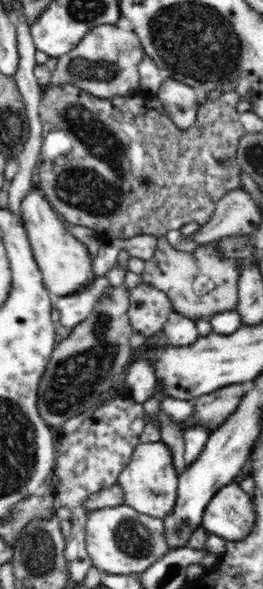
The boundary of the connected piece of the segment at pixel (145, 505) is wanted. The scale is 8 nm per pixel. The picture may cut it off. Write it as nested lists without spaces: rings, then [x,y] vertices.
[[[162,440],[137,443],[130,462],[121,470],[116,483],[124,493],[125,505],[136,509],[140,514],[163,519],[174,509],[179,487],[179,473],[175,469],[171,449]]]

